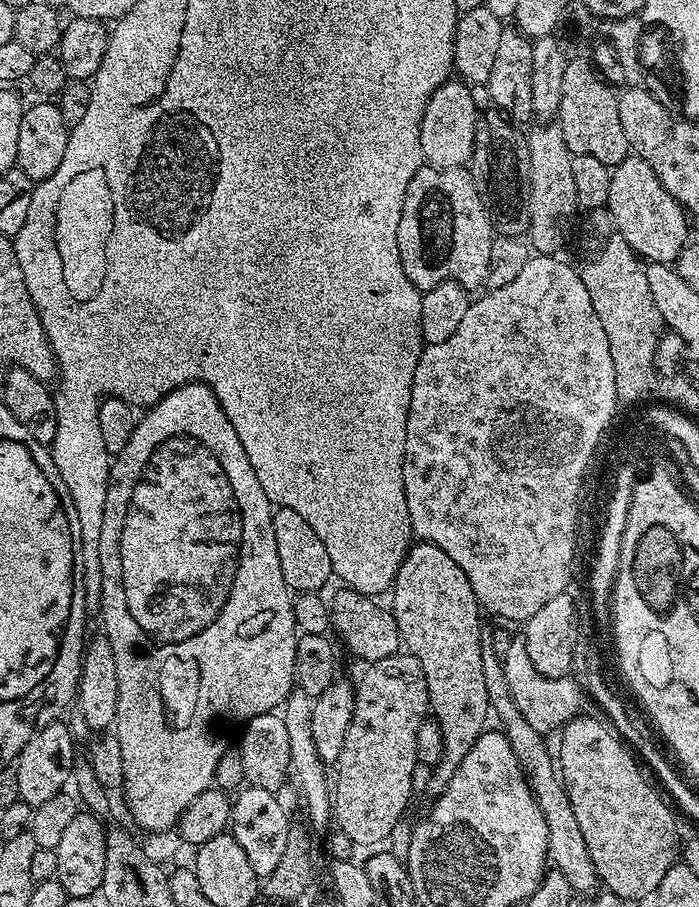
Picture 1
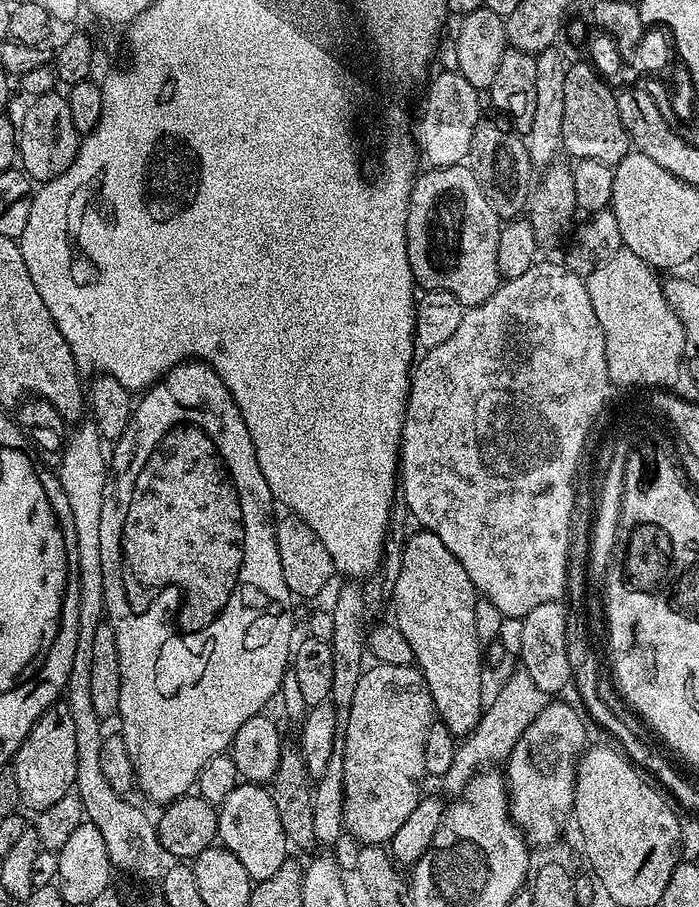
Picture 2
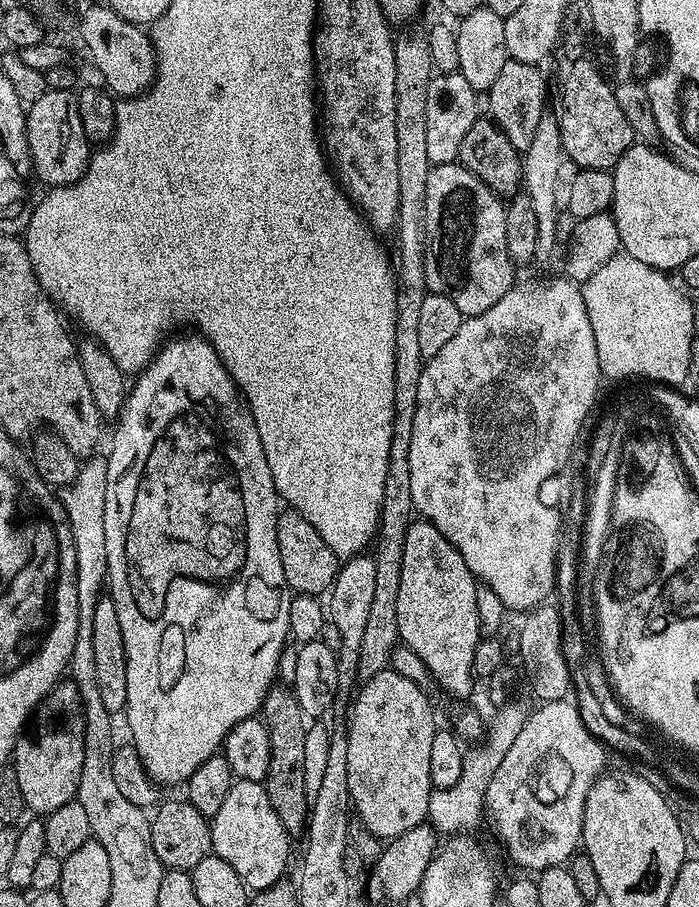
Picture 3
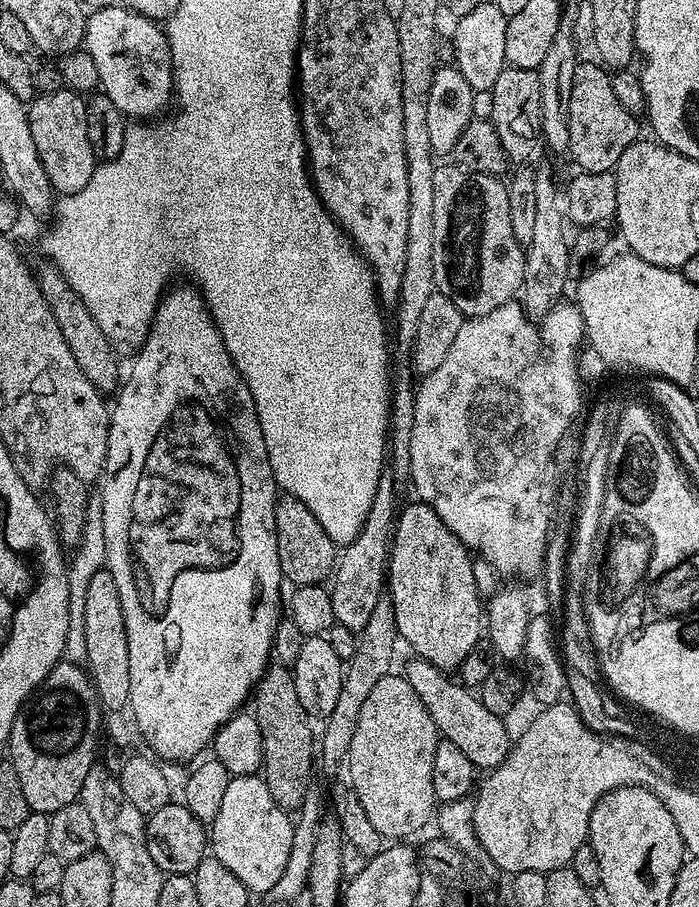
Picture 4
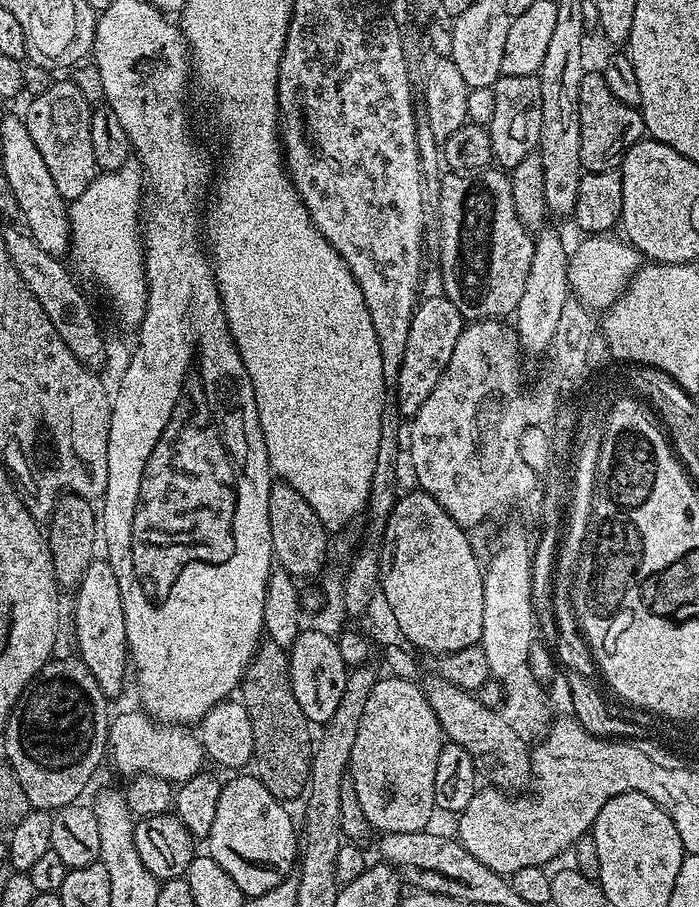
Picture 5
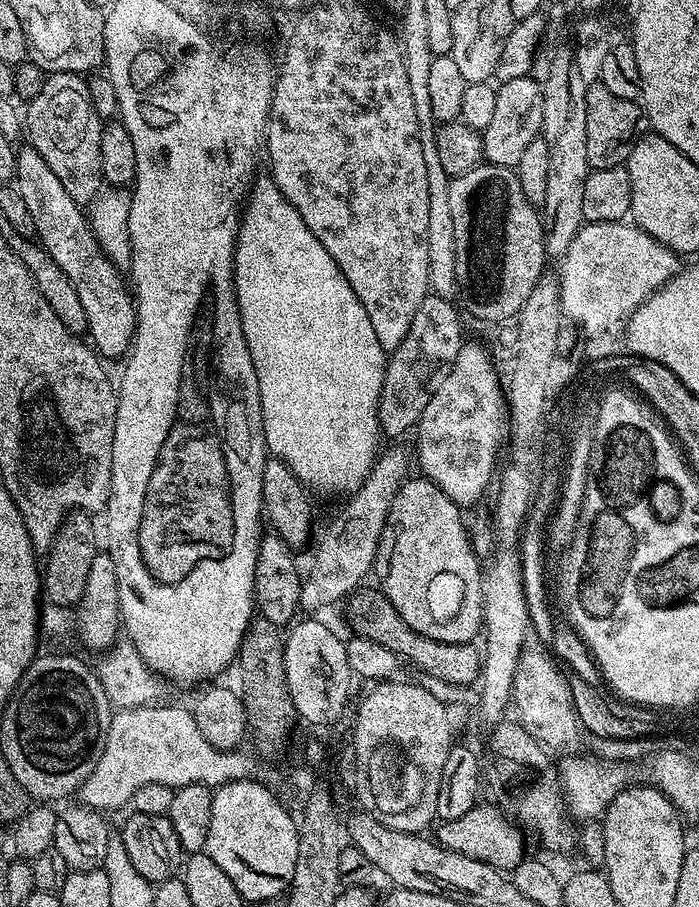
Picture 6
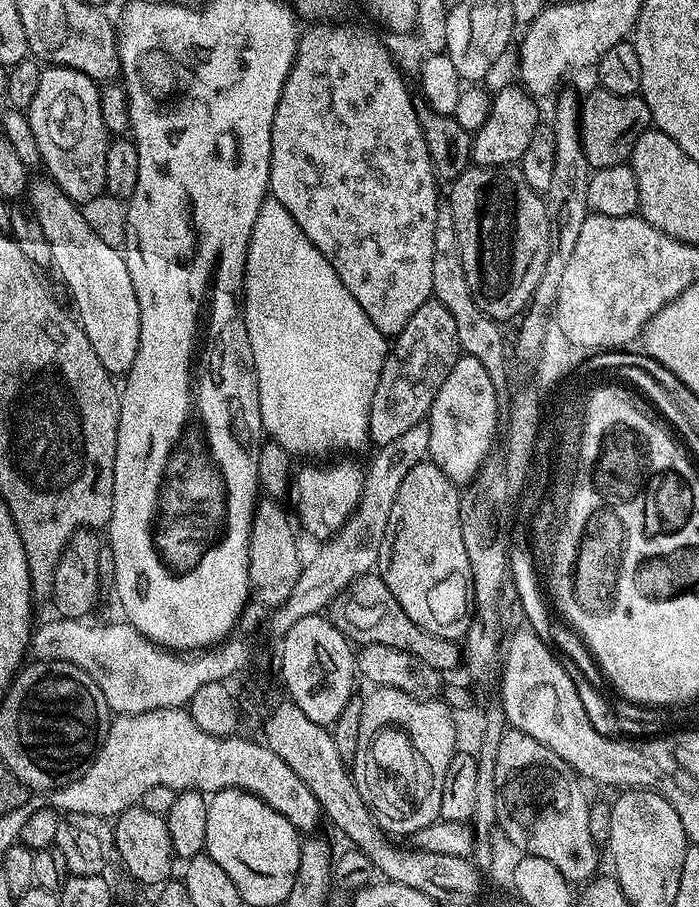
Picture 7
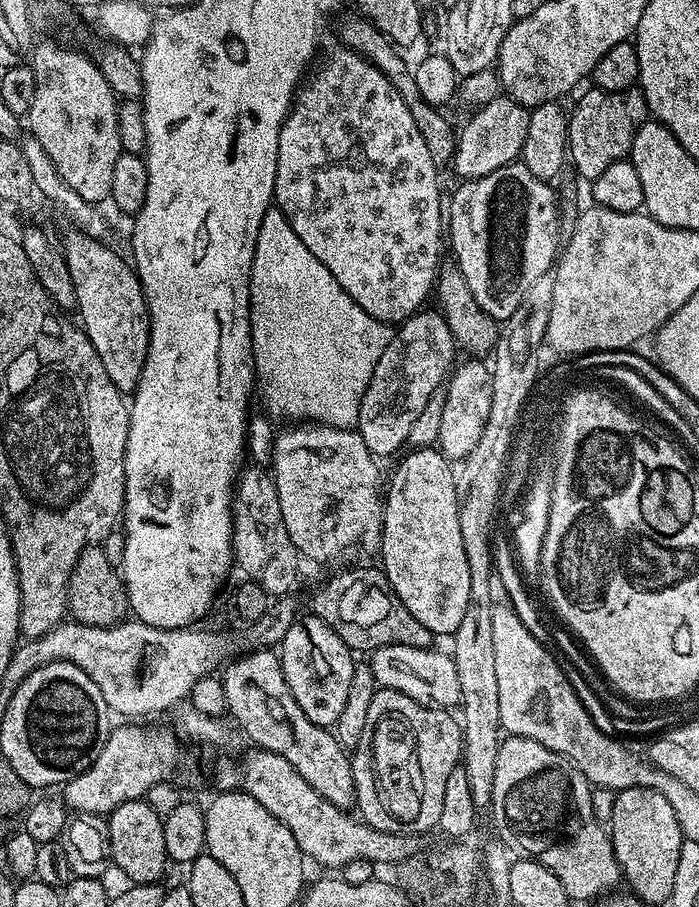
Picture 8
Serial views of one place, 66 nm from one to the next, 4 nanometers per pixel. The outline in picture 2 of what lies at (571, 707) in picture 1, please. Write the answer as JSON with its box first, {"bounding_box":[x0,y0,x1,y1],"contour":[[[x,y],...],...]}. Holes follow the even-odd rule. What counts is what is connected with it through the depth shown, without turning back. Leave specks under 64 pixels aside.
{"bounding_box":[438,670,550,794],"contour":[[[517,670],[508,681],[500,688],[500,693],[496,697],[491,697],[490,703],[485,707],[480,720],[476,723],[474,731],[469,732],[457,743],[454,762],[450,762],[450,770],[441,777],[441,786],[438,787],[441,793],[452,792],[459,794],[464,787],[472,781],[481,767],[480,756],[485,756],[488,760],[503,761],[514,750],[518,738],[542,714],[542,710],[550,702],[549,693],[539,688],[533,679],[524,670]]]}

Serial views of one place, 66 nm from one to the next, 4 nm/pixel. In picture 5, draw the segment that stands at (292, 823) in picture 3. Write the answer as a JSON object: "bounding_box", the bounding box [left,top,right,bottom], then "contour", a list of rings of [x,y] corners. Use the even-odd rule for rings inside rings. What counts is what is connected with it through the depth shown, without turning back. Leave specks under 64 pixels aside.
{"bounding_box":[238,639,314,801],"contour":[[[269,639],[261,641],[252,656],[251,663],[248,664],[248,668],[244,672],[238,692],[240,699],[247,708],[247,713],[250,714],[250,722],[253,727],[255,738],[254,768],[256,775],[276,800],[287,801],[286,798],[301,789],[302,792],[309,785],[314,747],[313,735],[312,738],[310,736],[310,730],[312,730],[310,721],[305,718],[302,708],[298,704],[298,698],[294,695],[293,678],[290,674],[287,649],[274,644]]]}

